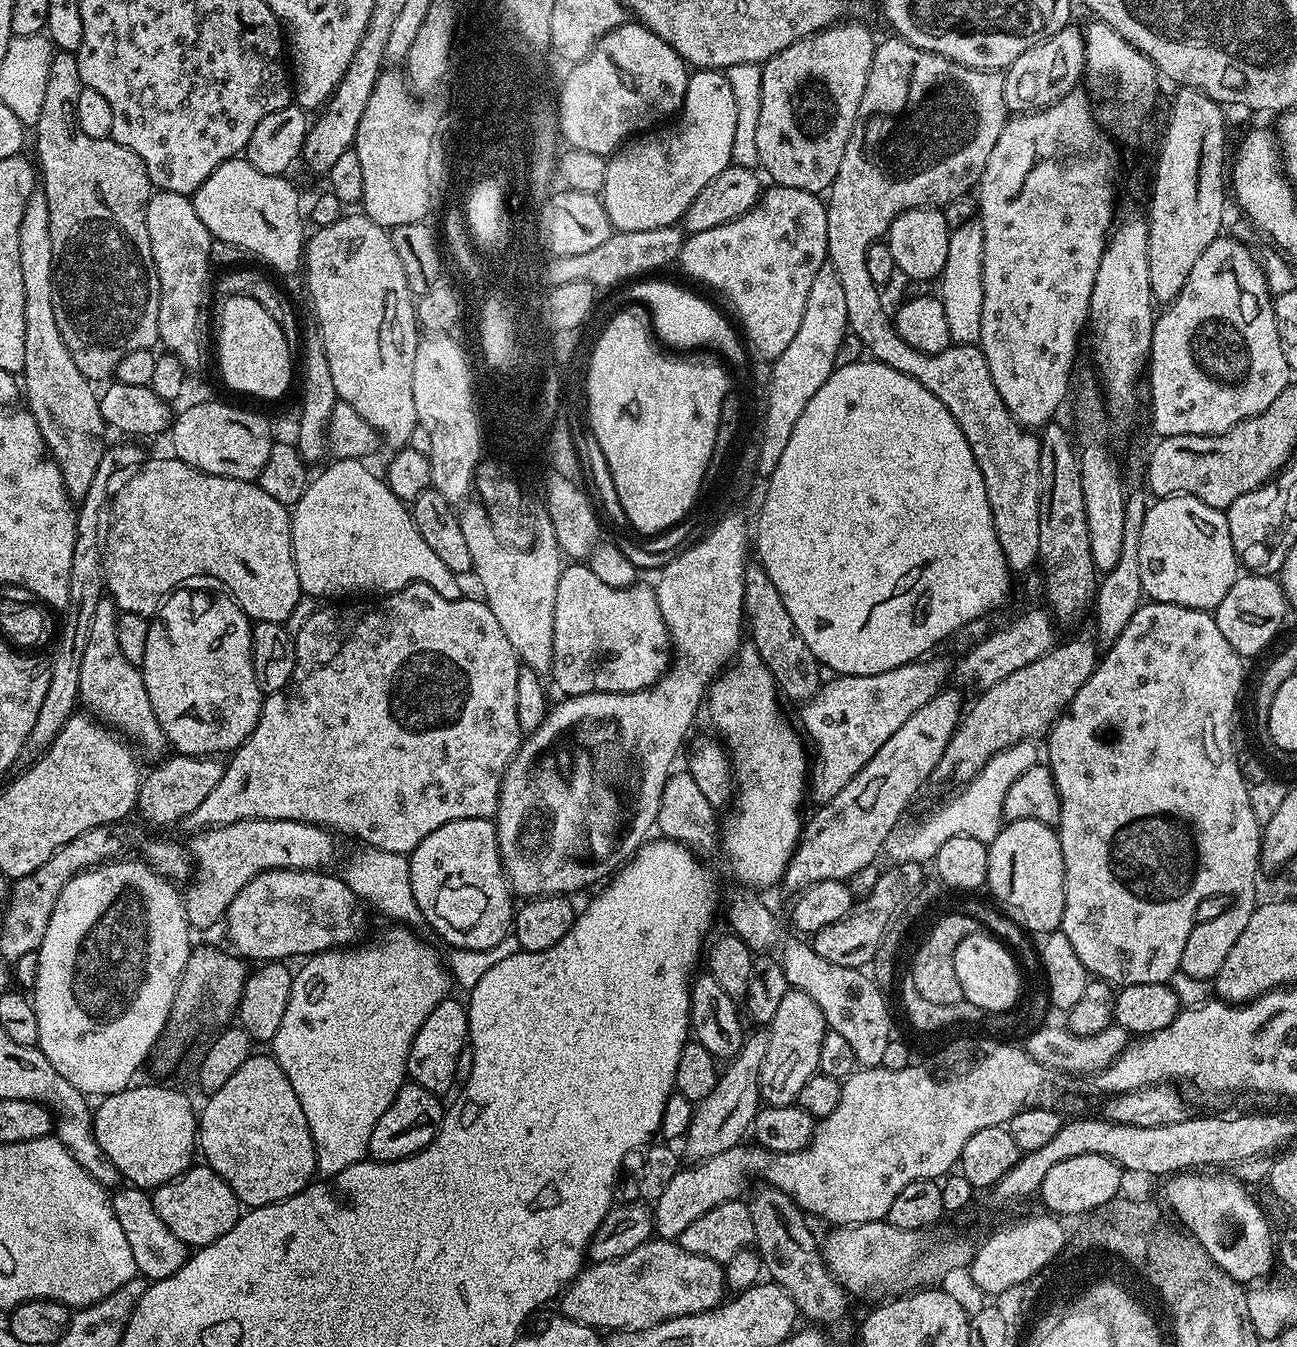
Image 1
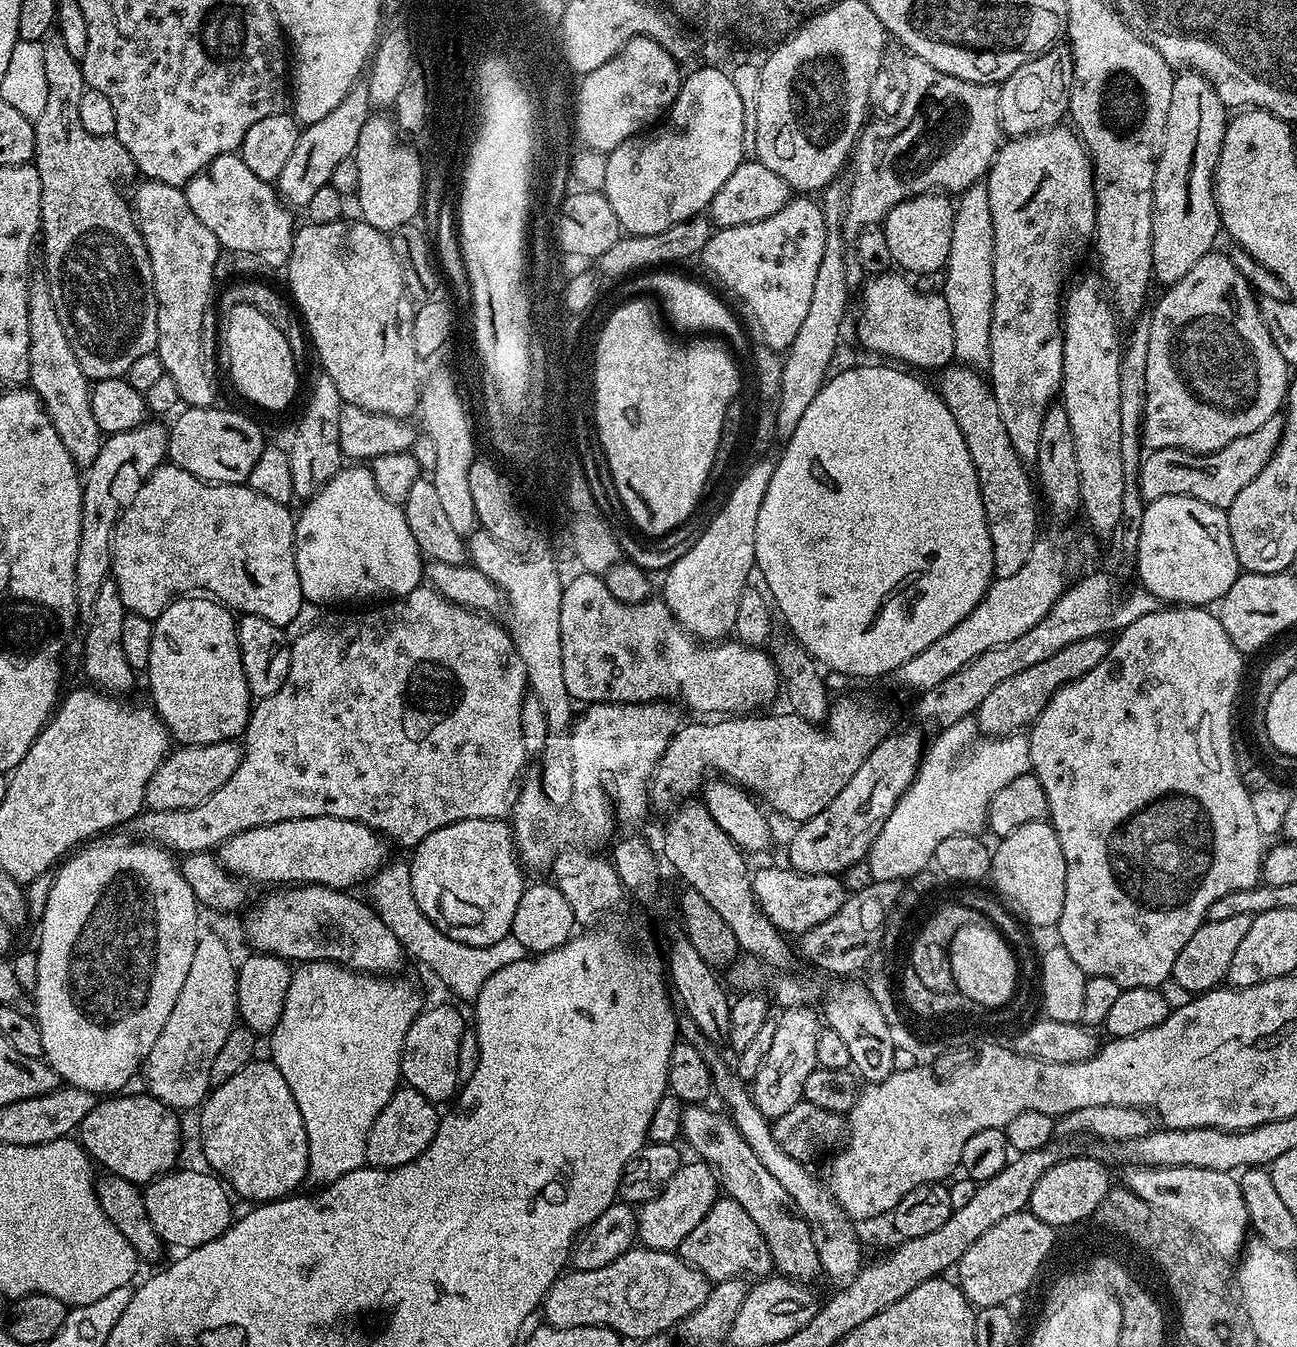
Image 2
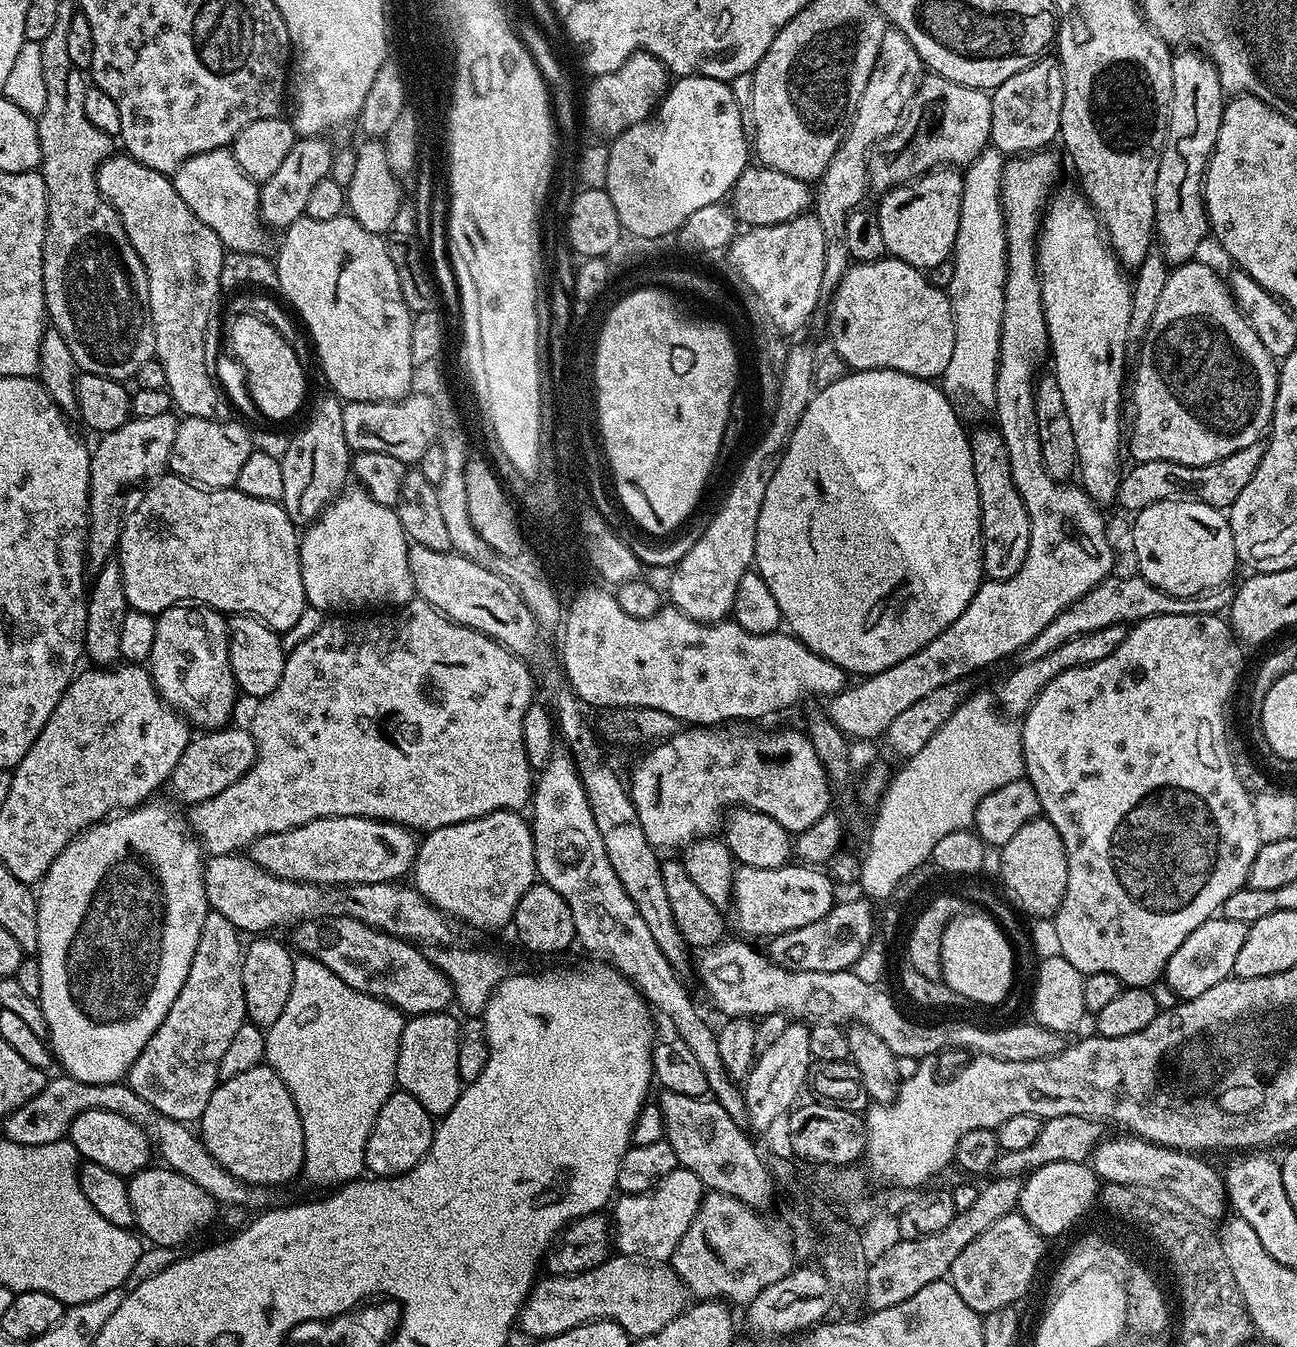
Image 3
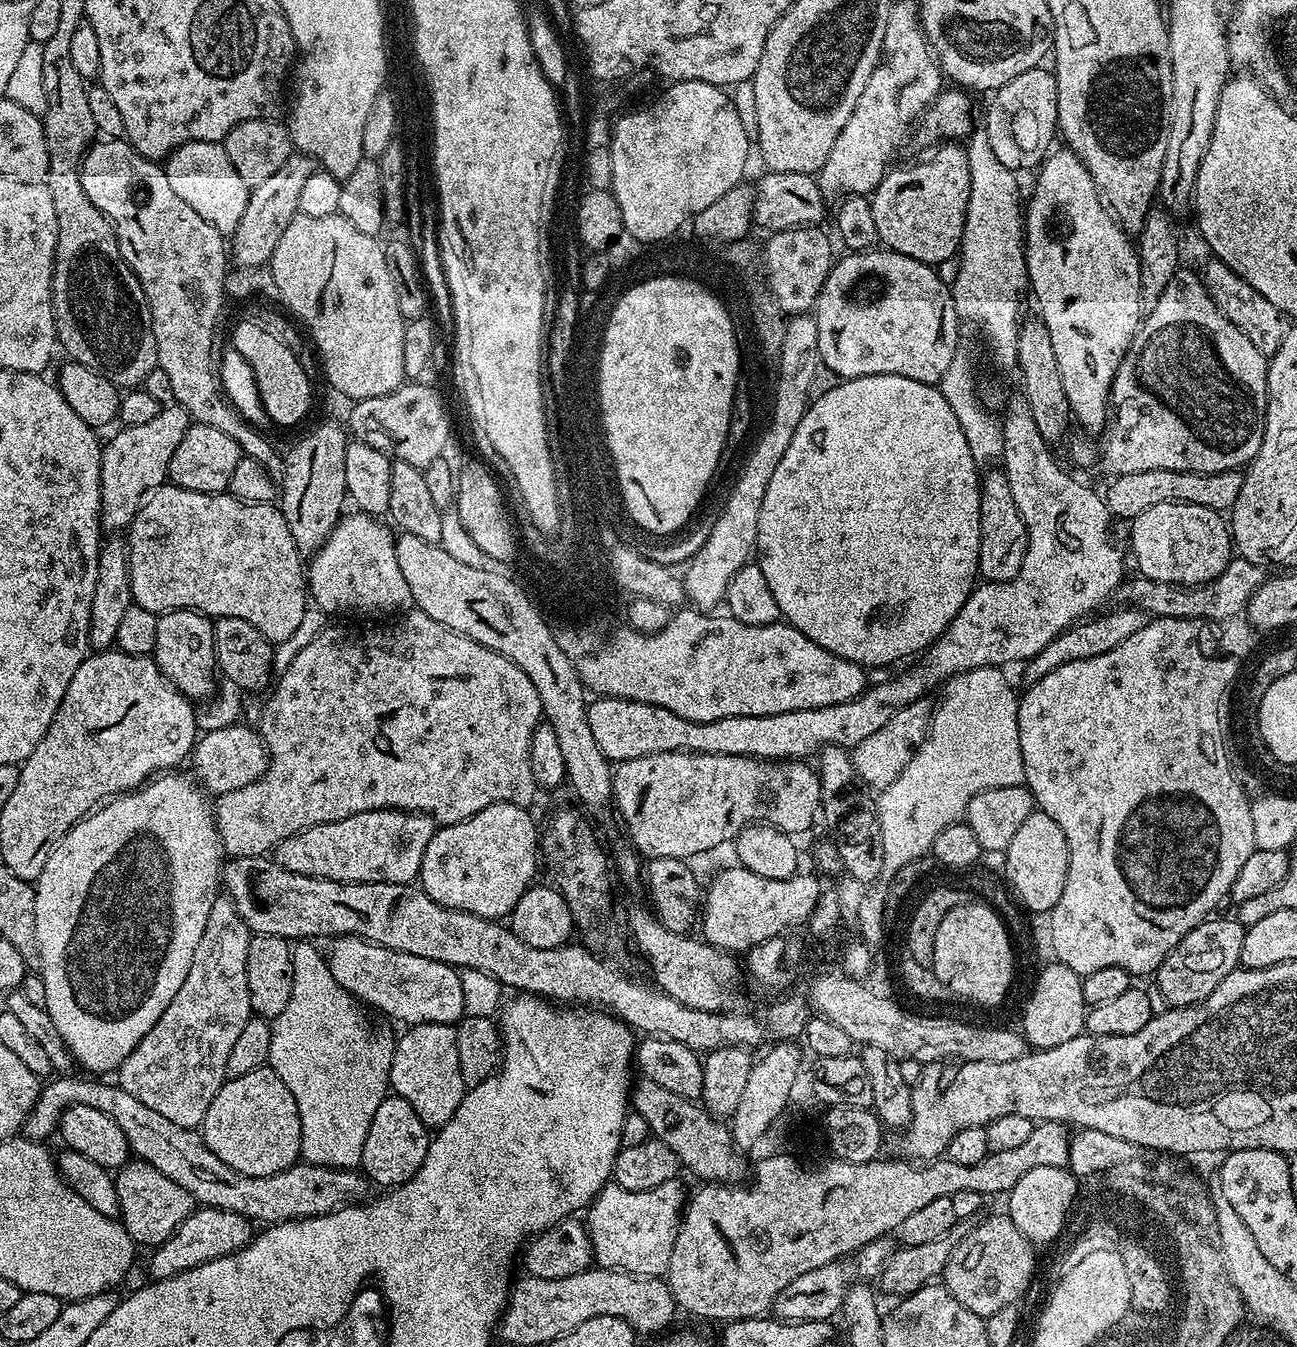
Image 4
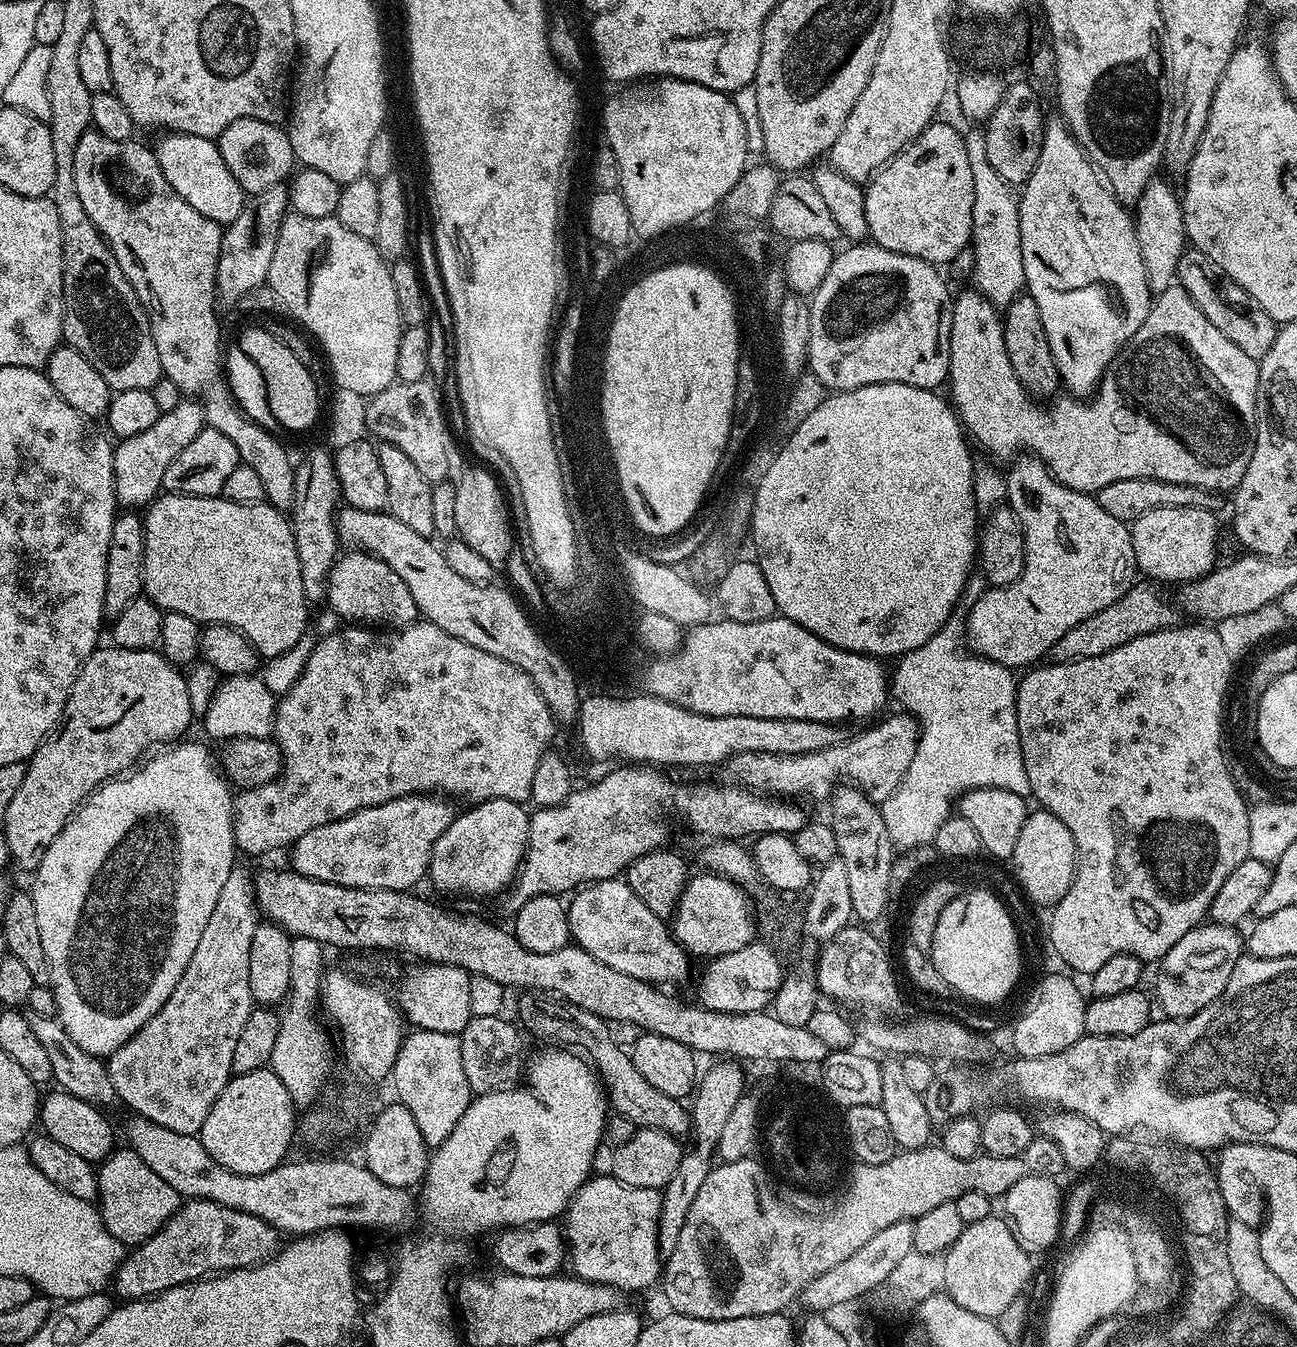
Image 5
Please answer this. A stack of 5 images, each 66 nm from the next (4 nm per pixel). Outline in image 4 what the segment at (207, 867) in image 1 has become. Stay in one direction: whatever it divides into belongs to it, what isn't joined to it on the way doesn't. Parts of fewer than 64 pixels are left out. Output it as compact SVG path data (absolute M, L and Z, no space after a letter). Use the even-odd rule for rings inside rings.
M396 809L366 811L342 818L338 822L326 822L302 830L286 838L274 850L274 859L286 870L303 876L317 876L323 880L337 880L343 884L406 884L420 872L422 856L429 846L436 829L435 821L423 813L402 812Z

